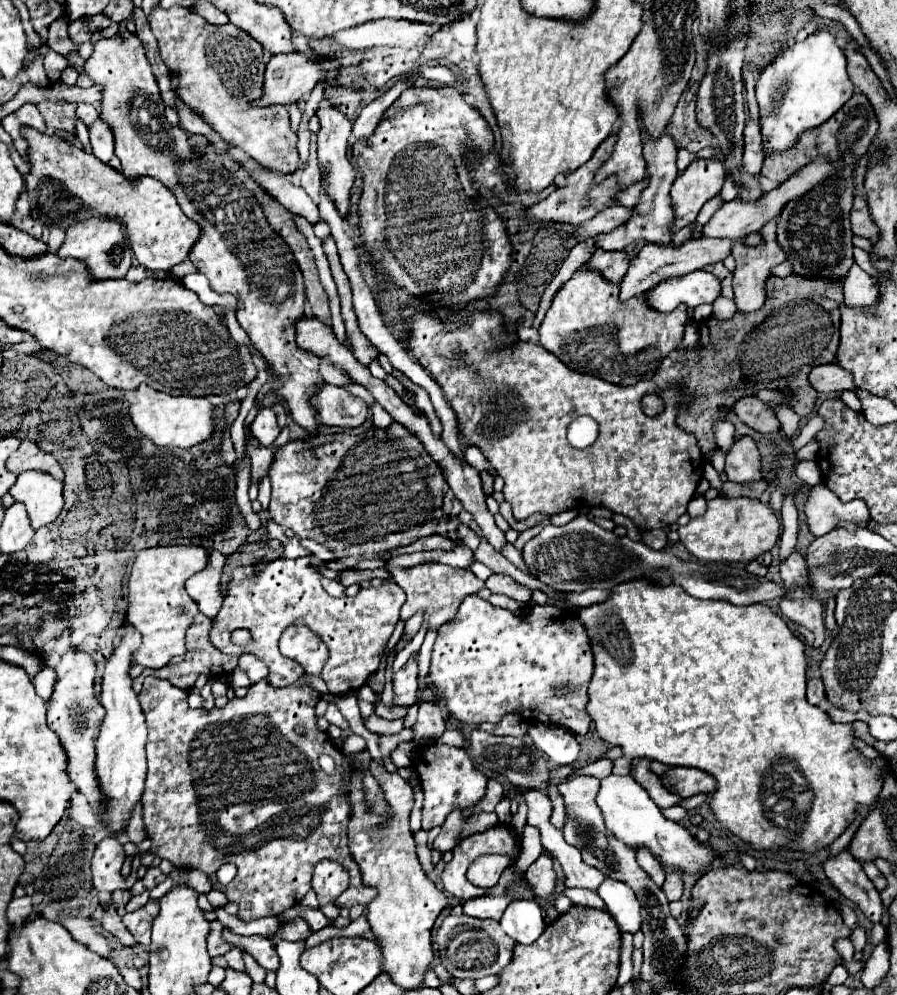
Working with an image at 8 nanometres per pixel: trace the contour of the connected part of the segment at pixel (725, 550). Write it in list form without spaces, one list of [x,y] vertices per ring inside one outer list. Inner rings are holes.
[[[717,497],[707,503],[707,511],[701,517],[691,519],[685,527],[679,527],[681,543],[701,561],[733,561],[749,563],[761,553],[771,551],[779,539],[779,521],[775,513],[757,499],[725,499]],[[687,535],[697,535],[695,541],[689,541]]]

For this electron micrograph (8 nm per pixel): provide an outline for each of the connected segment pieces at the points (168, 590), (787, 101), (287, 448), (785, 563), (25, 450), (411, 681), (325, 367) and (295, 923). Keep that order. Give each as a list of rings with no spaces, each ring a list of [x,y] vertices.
[[[165,545],[165,547],[149,547],[141,549],[135,557],[129,577],[129,609],[127,609],[127,623],[131,623],[141,635],[143,645],[133,653],[133,663],[143,667],[159,669],[167,665],[173,657],[185,655],[185,633],[191,627],[191,619],[199,613],[197,603],[185,591],[185,581],[203,571],[209,565],[209,551],[201,545]]]
[[[821,29],[813,35],[809,35],[805,41],[799,41],[793,47],[783,49],[783,53],[761,71],[761,75],[757,77],[757,103],[761,107],[761,133],[763,133],[763,149],[765,151],[769,151],[769,149],[785,151],[787,147],[791,147],[795,143],[799,133],[821,125],[843,103],[849,101],[849,97],[853,95],[853,83],[847,77],[845,65],[847,65],[845,55],[835,45],[835,37],[829,31]]]
[[[393,421],[387,429],[375,427],[375,437],[367,437],[367,433],[361,437],[351,433],[335,433],[307,437],[307,441],[289,441],[275,449],[269,479],[271,519],[281,527],[291,529],[295,537],[313,539],[333,551],[337,555],[333,571],[351,569],[355,563],[365,559],[383,559],[393,549],[433,535],[443,517],[441,505],[449,489],[445,477],[441,475],[441,467],[431,459],[419,437],[397,421]]]
[[[797,549],[779,563],[779,573],[785,587],[807,585],[807,565],[805,558]]]
[[[23,441],[21,447],[7,459],[7,471],[19,475],[27,469],[33,471],[47,471],[49,475],[53,475],[55,479],[63,481],[63,471],[57,463],[57,459],[49,453],[43,453],[33,441]]]
[[[411,653],[409,661],[393,675],[393,689],[395,689],[393,705],[407,705],[409,707],[417,701],[415,675],[417,675],[417,653]]]
[[[321,361],[321,375],[323,375],[325,381],[329,381],[329,383],[333,383],[333,385],[345,385],[345,383],[351,381],[351,379],[349,379],[347,375],[343,375],[337,367],[331,367],[329,361]]]
[[[297,917],[297,919],[285,923],[285,925],[279,929],[275,941],[279,941],[279,939],[299,941],[299,939],[307,939],[309,935],[311,935],[311,927],[309,927],[309,923],[307,923],[305,919],[301,919],[301,917]]]

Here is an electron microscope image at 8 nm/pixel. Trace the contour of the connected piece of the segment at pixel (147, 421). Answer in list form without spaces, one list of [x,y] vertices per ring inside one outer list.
[[[147,385],[137,387],[135,399],[129,403],[129,417],[133,425],[159,447],[187,449],[209,439],[213,431],[213,413],[215,405],[207,397],[173,397],[167,393],[159,393]]]

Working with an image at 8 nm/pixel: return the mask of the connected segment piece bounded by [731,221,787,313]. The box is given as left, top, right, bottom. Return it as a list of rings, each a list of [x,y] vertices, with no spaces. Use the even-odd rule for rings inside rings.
[[[769,221],[761,229],[761,235],[765,239],[765,243],[761,247],[747,247],[741,243],[733,243],[731,255],[735,257],[735,263],[737,263],[735,273],[733,273],[733,291],[735,291],[735,305],[737,305],[739,313],[753,313],[763,307],[763,303],[767,299],[765,281],[771,277],[771,269],[787,259],[787,255],[783,255],[783,249],[779,247],[779,243],[775,239],[775,223],[773,221]]]

